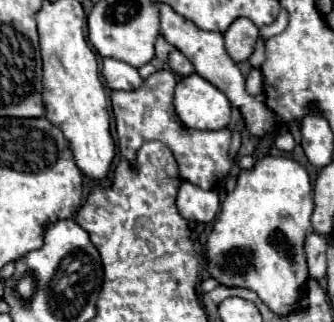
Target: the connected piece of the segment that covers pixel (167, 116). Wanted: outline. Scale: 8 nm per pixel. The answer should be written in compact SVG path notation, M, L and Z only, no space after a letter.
M159 69L153 75L149 75L139 89L111 93L118 149L123 159L133 161L137 149L141 147L141 141L153 141L153 139L161 141L173 151L177 165L179 165L181 179L201 189L215 189L217 183L231 173L232 161L229 158L229 145L231 145L232 132L229 129L221 129L221 131L187 129L179 121L171 105L175 83L177 83L177 77L175 73L171 73L171 69Z

